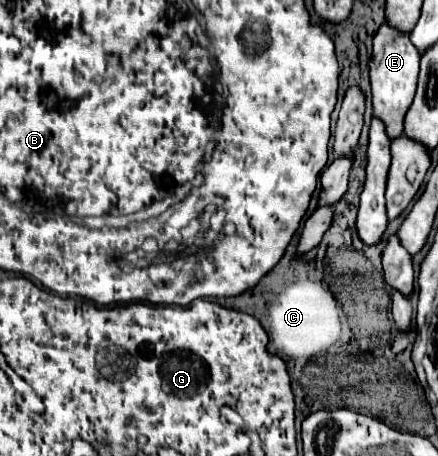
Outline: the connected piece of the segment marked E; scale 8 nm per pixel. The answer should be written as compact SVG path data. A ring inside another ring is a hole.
M382 25L374 37L374 53L370 59L370 87L372 87L372 107L374 117L384 123L390 139L400 137L404 131L404 115L414 99L418 81L418 49L410 43L408 35L400 35L396 29Z

